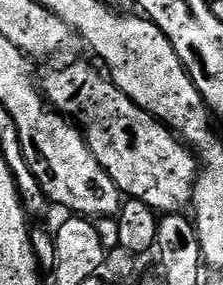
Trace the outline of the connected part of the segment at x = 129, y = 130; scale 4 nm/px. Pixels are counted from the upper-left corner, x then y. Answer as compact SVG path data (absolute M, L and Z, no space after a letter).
M71 63L60 71L51 71L43 81L41 79L41 91L60 115L78 124L93 157L100 162L105 173L113 179L124 196L149 205L156 213L175 213L183 209L186 203L188 206L195 198L195 181L199 177L201 166L195 158L195 152L180 141L171 128L154 119L128 95L121 93L121 89L105 77L98 66L95 67L90 67L87 63Z

